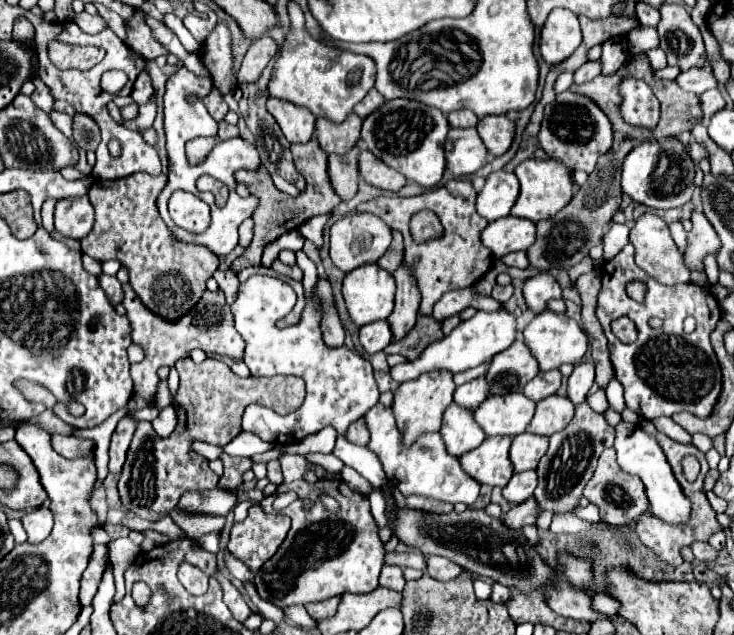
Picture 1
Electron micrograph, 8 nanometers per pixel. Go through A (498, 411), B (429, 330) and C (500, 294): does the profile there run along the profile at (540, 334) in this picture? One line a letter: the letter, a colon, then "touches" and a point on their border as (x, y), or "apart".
A: apart
B: apart
C: apart

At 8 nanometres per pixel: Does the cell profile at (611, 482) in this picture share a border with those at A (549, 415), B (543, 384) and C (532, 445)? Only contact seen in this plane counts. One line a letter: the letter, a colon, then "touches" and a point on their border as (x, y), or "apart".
A: apart
B: apart
C: apart

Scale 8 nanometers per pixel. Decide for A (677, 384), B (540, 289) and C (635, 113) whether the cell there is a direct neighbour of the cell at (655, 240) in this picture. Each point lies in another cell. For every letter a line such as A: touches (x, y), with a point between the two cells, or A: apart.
A: touches (649, 274)
B: apart
C: apart

